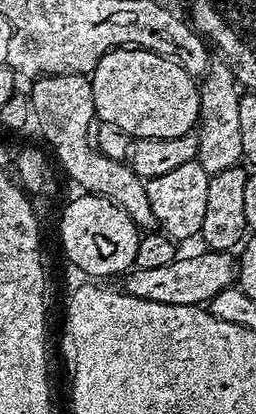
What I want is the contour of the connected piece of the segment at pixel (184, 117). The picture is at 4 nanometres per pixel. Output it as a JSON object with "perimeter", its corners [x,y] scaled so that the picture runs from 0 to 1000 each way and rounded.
{"perimeter":[[[535,116],[430,121],[398,138],[391,155],[375,155],[348,191],[379,292],[469,309],[469,319],[508,326],[512,336],[719,329],[777,302],[793,229],[773,227],[773,208],[758,200],[770,198],[762,181],[719,174],[719,164],[703,164],[703,155],[676,140],[645,140],[590,121]]]}

